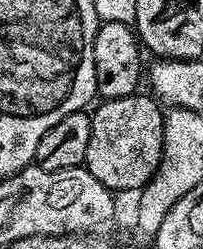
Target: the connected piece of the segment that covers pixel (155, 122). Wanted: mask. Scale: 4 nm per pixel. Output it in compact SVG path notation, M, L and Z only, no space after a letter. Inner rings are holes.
M136 93L129 97L104 99L96 111L90 112L89 149L85 149L85 166L101 185L105 185L113 193L119 191L138 192L154 177L163 159L163 117L164 108L150 94Z

